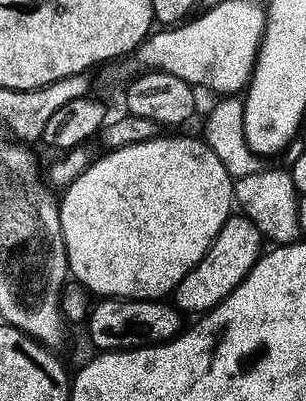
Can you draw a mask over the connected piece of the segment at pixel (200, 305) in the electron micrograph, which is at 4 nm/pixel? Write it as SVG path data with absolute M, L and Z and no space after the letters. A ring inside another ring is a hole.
M232 215L224 227L220 227L220 235L212 243L208 255L186 278L178 284L172 294L173 304L179 313L189 315L198 313L205 315L217 305L223 305L248 279L248 275L264 256L264 238L259 227L245 215Z

